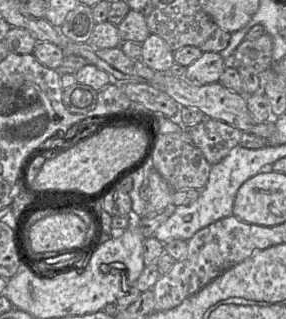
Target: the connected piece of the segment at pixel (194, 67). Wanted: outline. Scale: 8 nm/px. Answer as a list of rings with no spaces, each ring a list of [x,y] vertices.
[[[203,52],[201,57],[186,67],[183,75],[186,80],[203,85],[215,83],[226,68],[226,60],[217,52]]]

